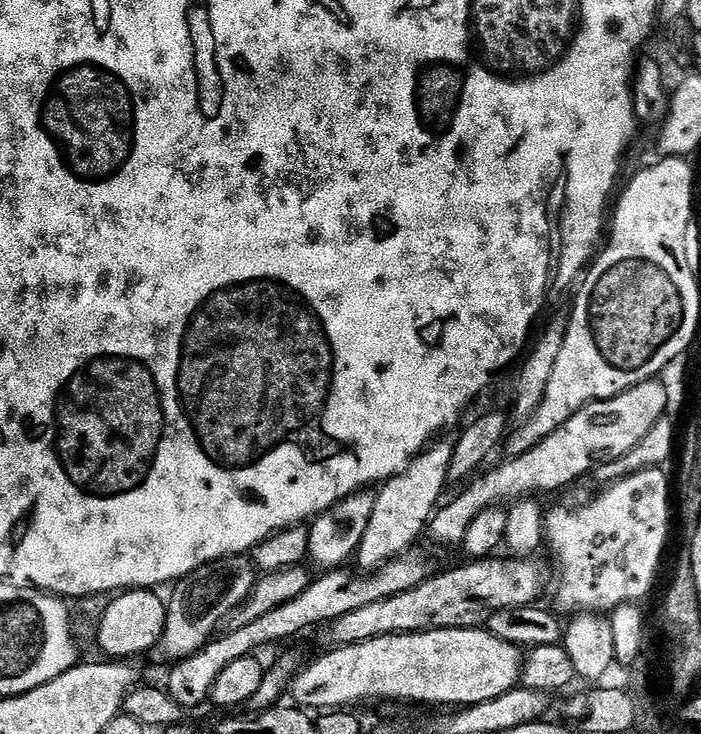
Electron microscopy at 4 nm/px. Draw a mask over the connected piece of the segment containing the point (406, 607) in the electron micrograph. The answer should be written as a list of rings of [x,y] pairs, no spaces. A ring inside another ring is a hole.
[[[485,558],[464,562],[461,568],[452,568],[449,572],[429,575],[414,590],[406,590],[402,594],[394,594],[394,598],[382,598],[382,602],[370,602],[370,606],[362,606],[362,610],[354,610],[351,614],[342,614],[342,618],[333,620],[327,625],[326,632],[336,646],[361,644],[383,636],[401,636],[407,632],[429,632],[430,630],[450,630],[451,628],[479,628],[492,615],[504,608],[526,607],[535,605],[544,592],[544,583],[549,583],[550,574],[544,569],[539,558]]]

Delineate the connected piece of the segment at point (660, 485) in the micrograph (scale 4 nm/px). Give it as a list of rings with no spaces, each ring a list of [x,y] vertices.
[[[663,467],[647,468],[616,480],[581,508],[547,509],[544,540],[546,548],[554,552],[558,564],[554,584],[556,580],[556,604],[562,611],[569,614],[611,614],[623,604],[636,604],[647,598],[656,580],[664,547],[668,544],[668,527],[672,524],[672,484],[664,471]]]

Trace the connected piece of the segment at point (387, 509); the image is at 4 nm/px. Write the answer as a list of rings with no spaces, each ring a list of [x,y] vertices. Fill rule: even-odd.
[[[448,438],[437,439],[431,447],[415,456],[405,472],[399,472],[397,476],[384,481],[375,495],[376,506],[374,514],[370,516],[370,526],[366,528],[366,535],[362,538],[360,549],[356,551],[354,557],[355,563],[360,563],[359,567],[365,573],[374,572],[383,564],[389,564],[394,558],[403,556],[415,545],[412,543],[420,535],[422,537],[425,535],[441,503],[440,495],[443,494],[444,488],[449,487],[448,475],[454,444],[451,439],[444,439]]]

